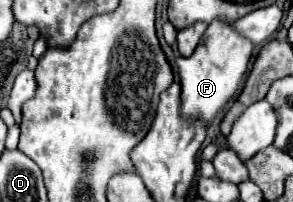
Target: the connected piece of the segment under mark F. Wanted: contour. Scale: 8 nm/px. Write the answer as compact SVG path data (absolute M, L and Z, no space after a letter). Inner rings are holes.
M216 18L208 24L198 48L192 56L184 60L176 60L180 70L180 84L182 84L182 114L184 118L204 120L206 124L224 108L224 104L236 94L238 84L246 72L250 62L254 44L244 38L232 22Z

